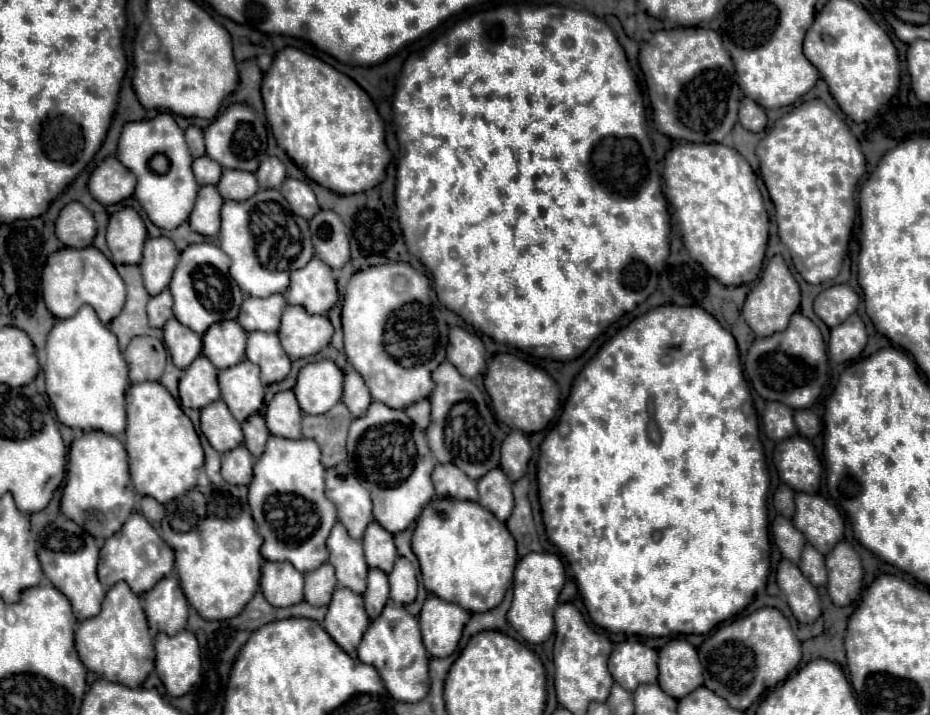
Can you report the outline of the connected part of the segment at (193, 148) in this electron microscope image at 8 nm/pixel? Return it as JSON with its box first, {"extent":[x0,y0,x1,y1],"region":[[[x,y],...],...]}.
{"extent":[186,125,204,157],"region":[[[190,125],[190,127],[186,129],[186,143],[188,143],[190,153],[192,153],[194,157],[204,155],[204,137],[202,137],[202,129],[200,129],[200,127]]]}

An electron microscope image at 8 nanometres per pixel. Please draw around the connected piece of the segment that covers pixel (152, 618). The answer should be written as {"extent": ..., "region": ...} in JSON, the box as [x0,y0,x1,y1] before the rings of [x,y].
{"extent":[144,575,188,635],"region":[[[176,575],[160,579],[160,583],[156,583],[156,587],[146,593],[144,613],[148,617],[152,635],[160,631],[166,635],[176,635],[186,627],[188,601],[180,591]]]}

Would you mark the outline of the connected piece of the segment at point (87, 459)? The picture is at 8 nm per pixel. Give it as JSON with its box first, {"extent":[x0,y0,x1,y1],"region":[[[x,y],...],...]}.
{"extent":[60,431,134,539],"region":[[[88,431],[82,437],[76,437],[68,453],[68,471],[60,511],[78,523],[88,535],[106,539],[124,525],[128,515],[132,515],[132,507],[134,487],[128,475],[128,455],[122,441],[102,431]]]}

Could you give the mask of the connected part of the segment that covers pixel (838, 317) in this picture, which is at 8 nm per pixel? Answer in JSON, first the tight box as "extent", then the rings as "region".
{"extent":[814,285,858,325],"region":[[[832,285],[814,299],[814,313],[828,325],[840,325],[856,311],[858,295],[850,285]]]}

